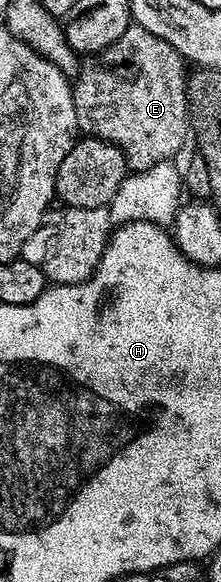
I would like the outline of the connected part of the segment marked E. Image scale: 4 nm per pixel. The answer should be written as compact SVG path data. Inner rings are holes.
M131 23L124 34L105 52L97 57L98 64L83 63L73 81L74 105L79 129L87 137L106 140L122 149L126 167L131 173L143 172L165 160L173 161L174 155L188 140L188 105L186 81L188 64L168 42L150 34L137 23Z

